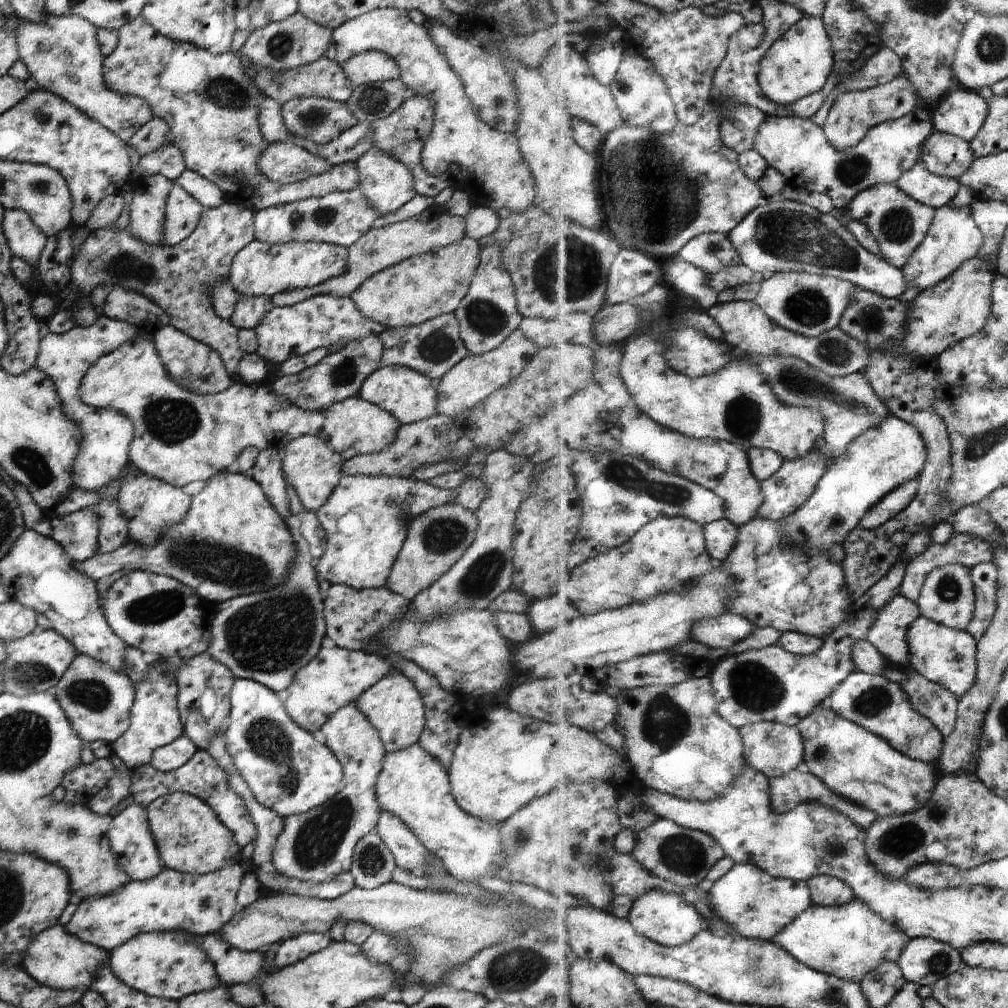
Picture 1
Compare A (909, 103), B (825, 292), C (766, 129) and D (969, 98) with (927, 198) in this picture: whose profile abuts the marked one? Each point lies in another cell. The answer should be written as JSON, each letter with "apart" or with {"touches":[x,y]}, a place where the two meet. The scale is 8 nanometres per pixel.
{"A":"apart","B":"apart","C":{"touches":[907,170]},"D":"apart"}

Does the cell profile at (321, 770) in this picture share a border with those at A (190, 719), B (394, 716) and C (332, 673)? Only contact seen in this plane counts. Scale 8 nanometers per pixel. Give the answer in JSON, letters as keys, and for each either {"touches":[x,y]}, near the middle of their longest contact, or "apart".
{"A":{"touches":[229,703]},"B":"apart","C":{"touches":[293,721]}}

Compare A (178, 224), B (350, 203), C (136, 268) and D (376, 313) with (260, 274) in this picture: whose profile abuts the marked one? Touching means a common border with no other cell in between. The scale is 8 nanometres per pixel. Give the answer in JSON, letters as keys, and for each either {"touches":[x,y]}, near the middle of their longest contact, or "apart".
{"A":"apart","B":{"touches":[300,242]},"C":{"touches":[233,256]},"D":"apart"}

